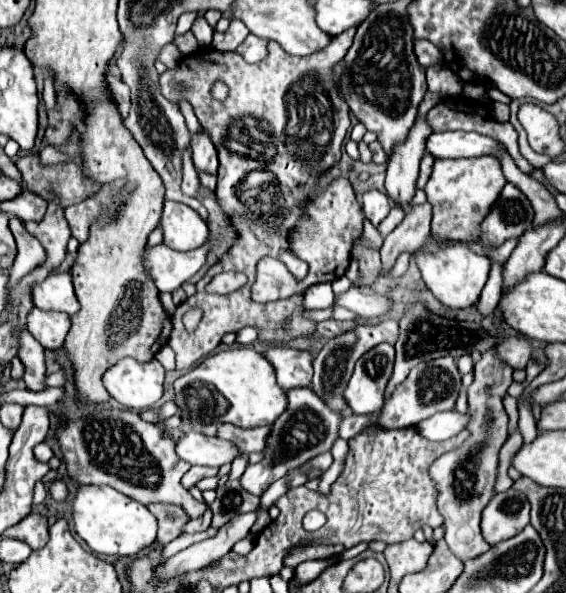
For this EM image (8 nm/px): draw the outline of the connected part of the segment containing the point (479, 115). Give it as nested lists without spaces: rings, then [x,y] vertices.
[[[456,96],[456,98],[444,98],[440,100],[426,116],[426,122],[430,122],[430,128],[432,132],[444,132],[444,130],[476,130],[478,134],[484,134],[484,136],[492,136],[496,140],[500,140],[508,154],[514,158],[516,166],[524,172],[524,174],[532,174],[534,168],[528,166],[528,162],[522,158],[520,150],[518,150],[518,134],[514,130],[512,124],[502,124],[502,122],[496,122],[494,116],[490,116],[490,108],[484,108],[484,106],[478,106],[478,102],[474,100],[468,100],[464,96]]]

